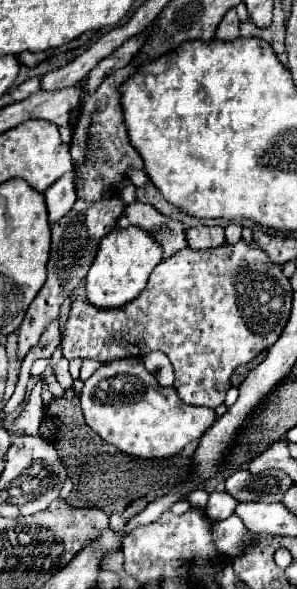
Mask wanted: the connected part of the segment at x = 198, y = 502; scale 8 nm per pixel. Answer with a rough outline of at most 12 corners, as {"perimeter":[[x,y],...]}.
{"perimeter":[[195,490],[187,500],[193,508],[205,508],[209,494]]}

